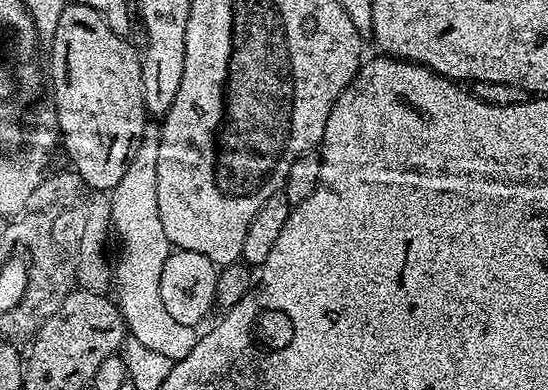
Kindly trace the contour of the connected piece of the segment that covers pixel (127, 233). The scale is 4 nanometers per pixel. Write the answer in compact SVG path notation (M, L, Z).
M148 124L143 130L143 139L133 152L133 160L129 160L129 168L125 168L125 176L110 191L111 224L114 231L119 234L119 242L123 251L119 254L119 263L113 266L113 286L119 289L117 305L123 313L123 322L127 325L130 337L137 339L145 348L157 352L160 356L169 356L172 364L185 360L189 352L193 352L193 344L197 344L199 334L196 327L180 324L170 312L165 312L165 304L161 301L161 268L165 268L165 260L172 252L172 245L165 236L165 227L161 225L161 212L157 212L157 148L159 147L160 127Z

